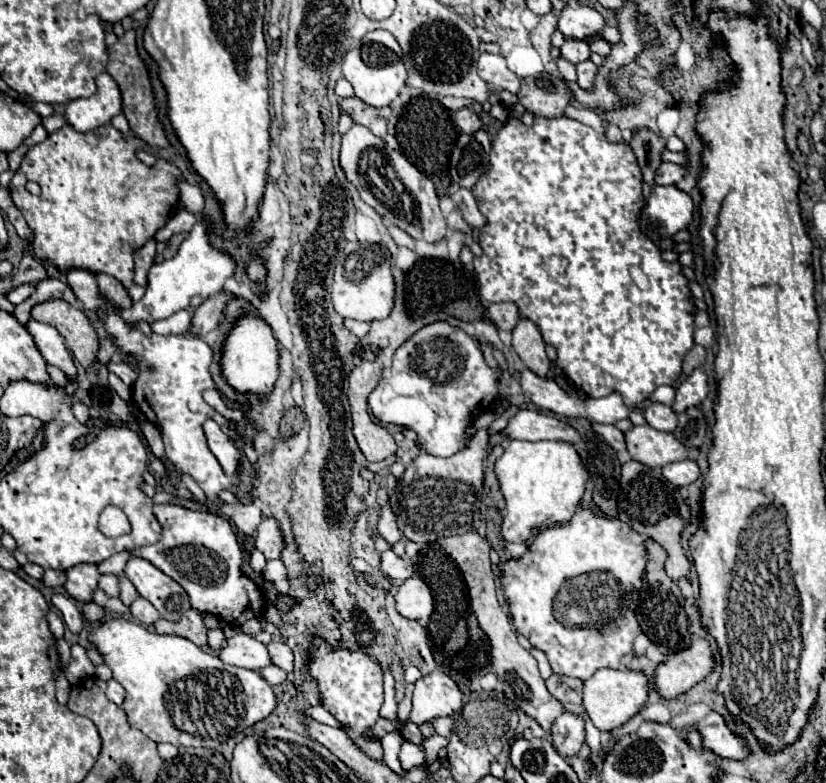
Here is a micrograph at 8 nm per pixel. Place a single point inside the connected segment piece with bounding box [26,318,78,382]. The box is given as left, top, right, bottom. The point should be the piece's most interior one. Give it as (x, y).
(51, 345)

